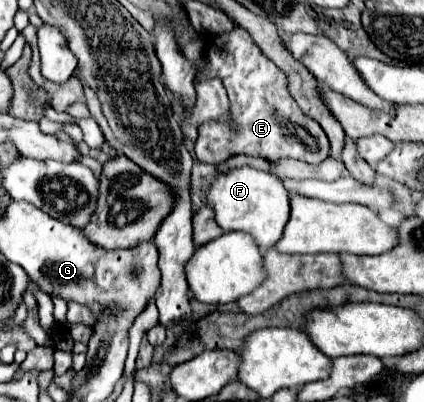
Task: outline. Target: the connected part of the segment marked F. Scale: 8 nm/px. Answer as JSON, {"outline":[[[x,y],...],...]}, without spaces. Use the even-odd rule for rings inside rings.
{"outline":[[[249,165],[231,169],[227,173],[219,173],[209,189],[207,189],[207,203],[215,211],[215,221],[225,231],[245,231],[255,237],[259,247],[269,249],[277,243],[283,233],[283,227],[289,219],[289,193],[285,191],[283,183],[259,169]]]}

